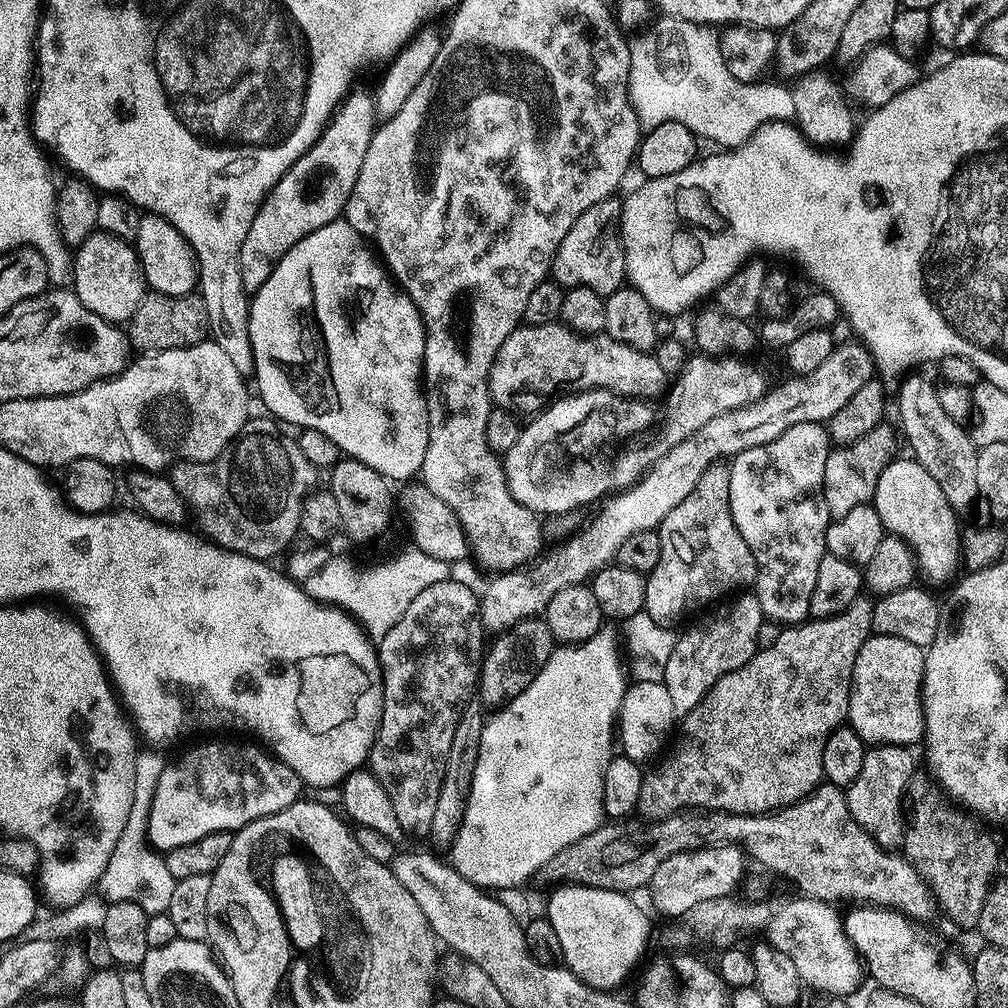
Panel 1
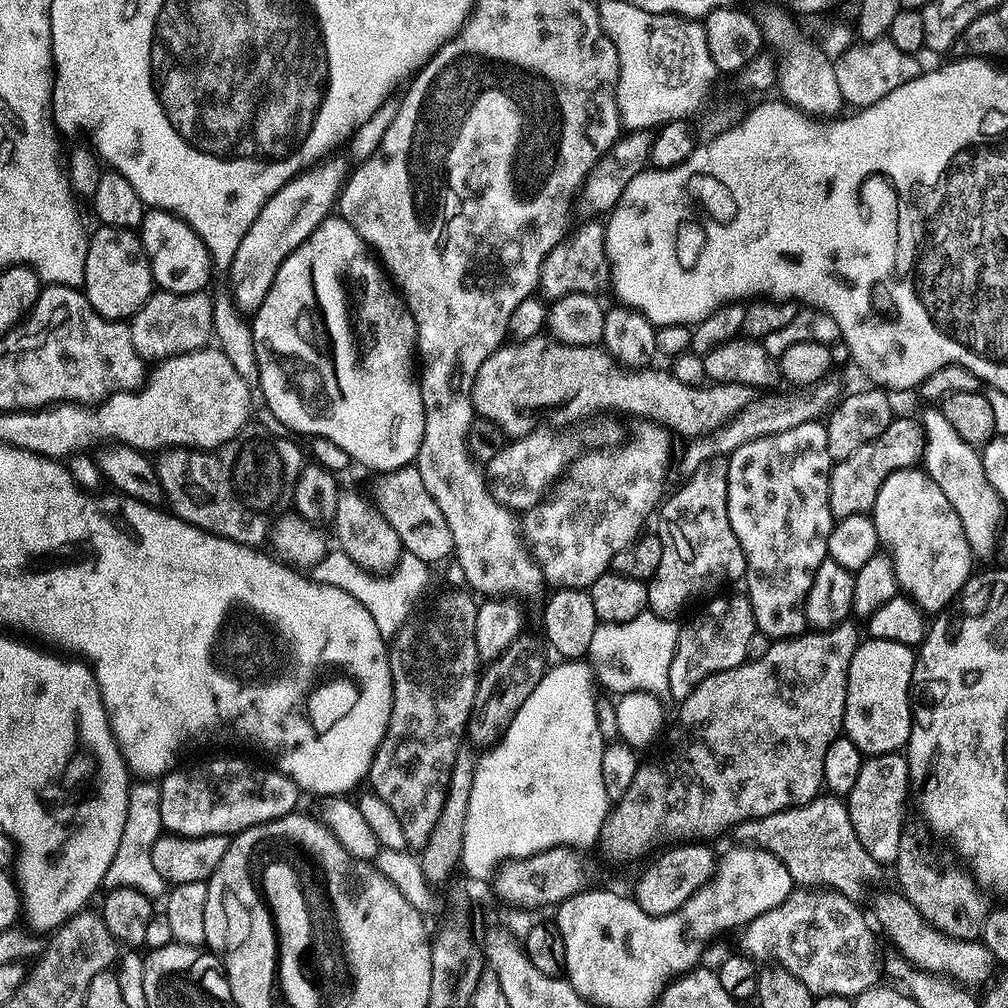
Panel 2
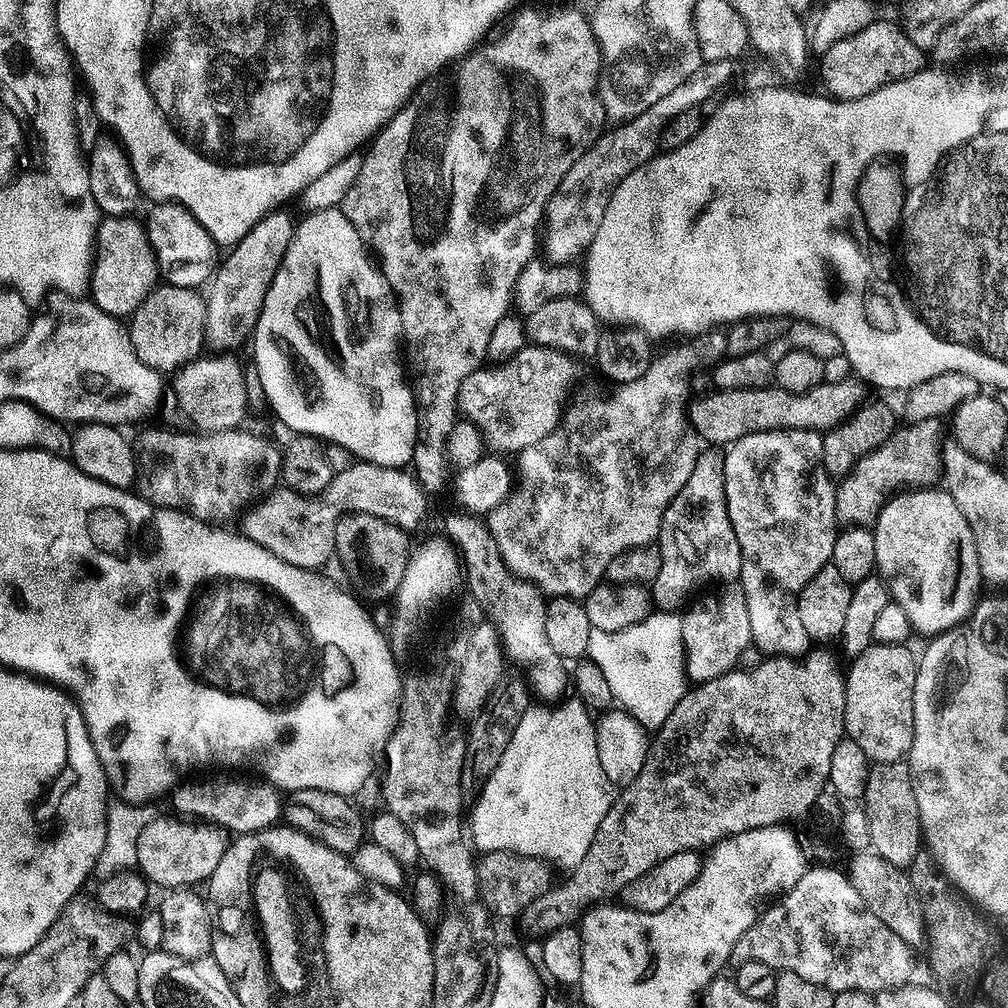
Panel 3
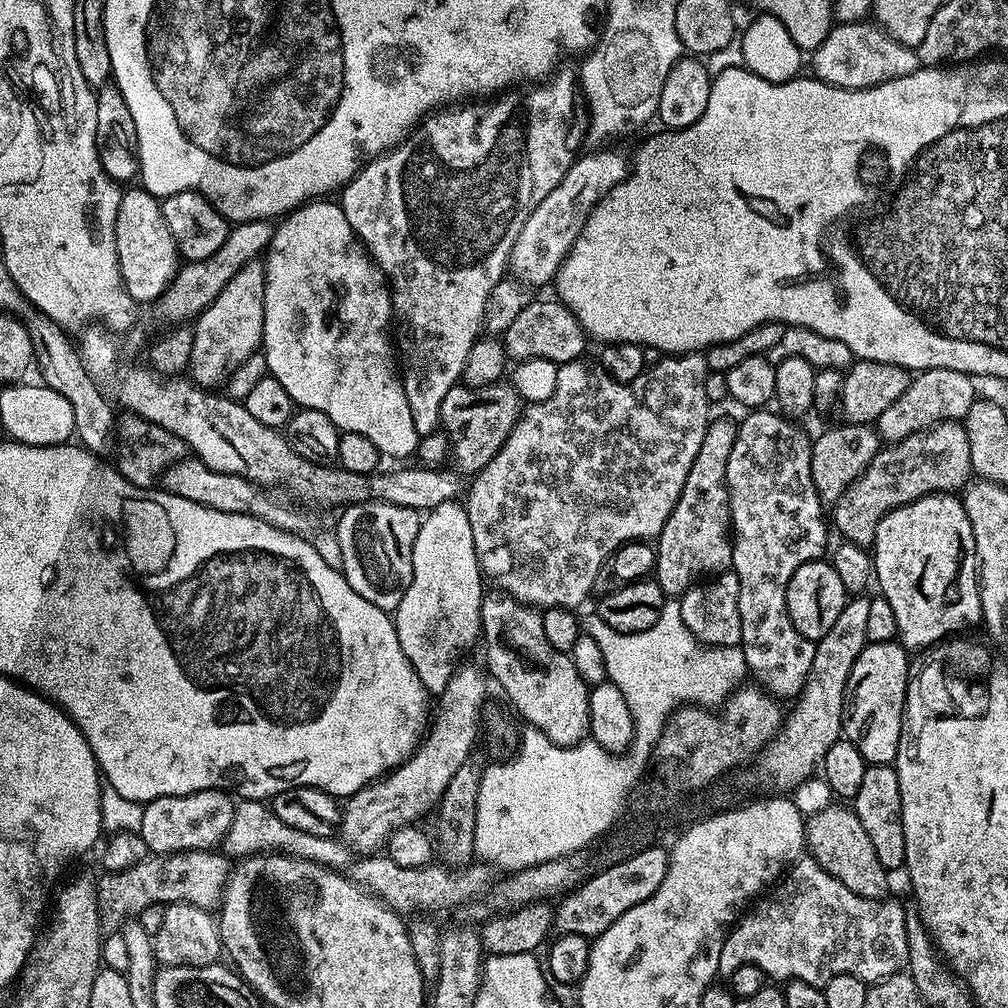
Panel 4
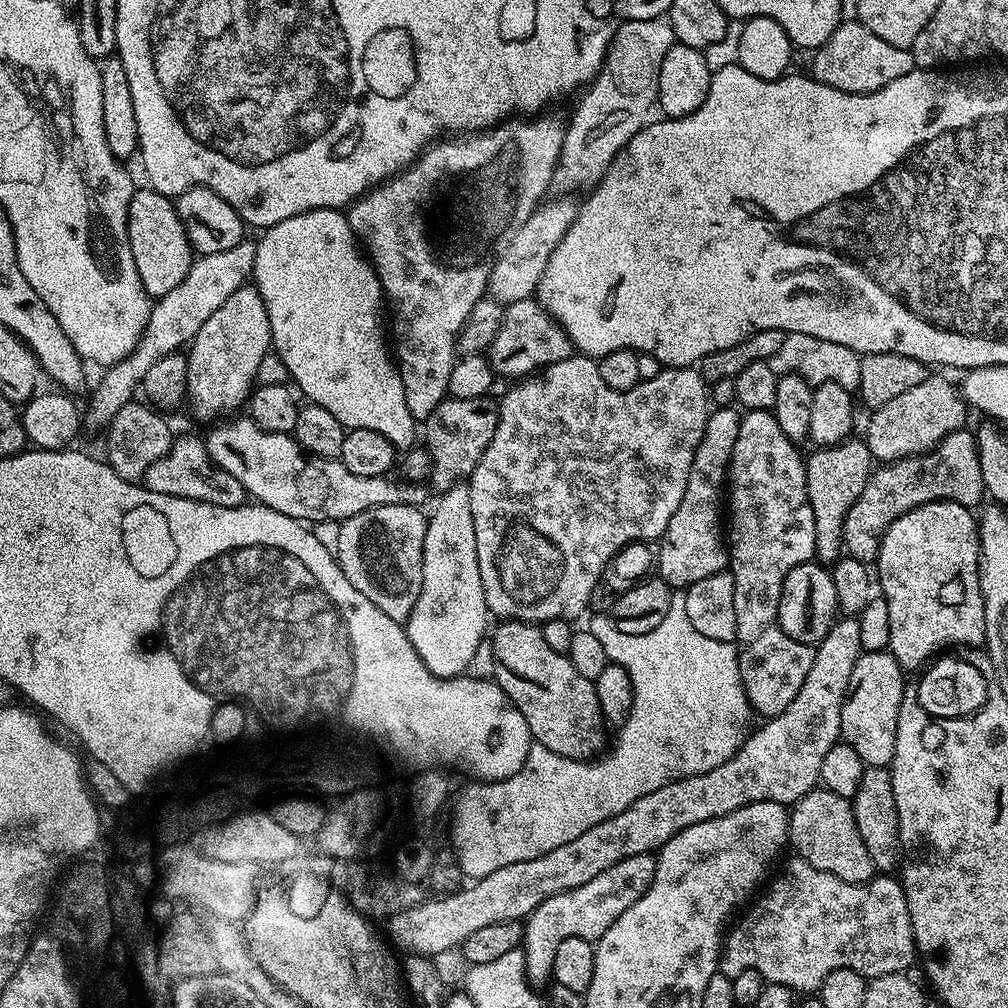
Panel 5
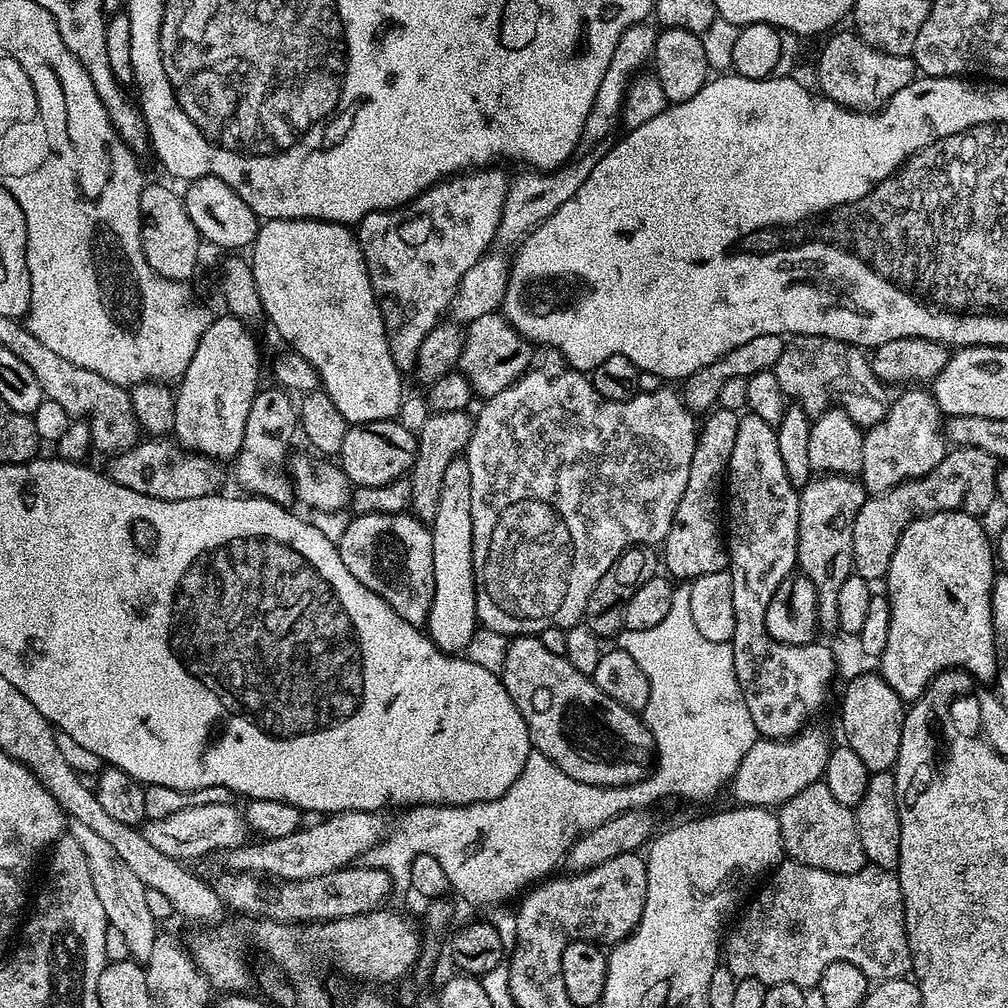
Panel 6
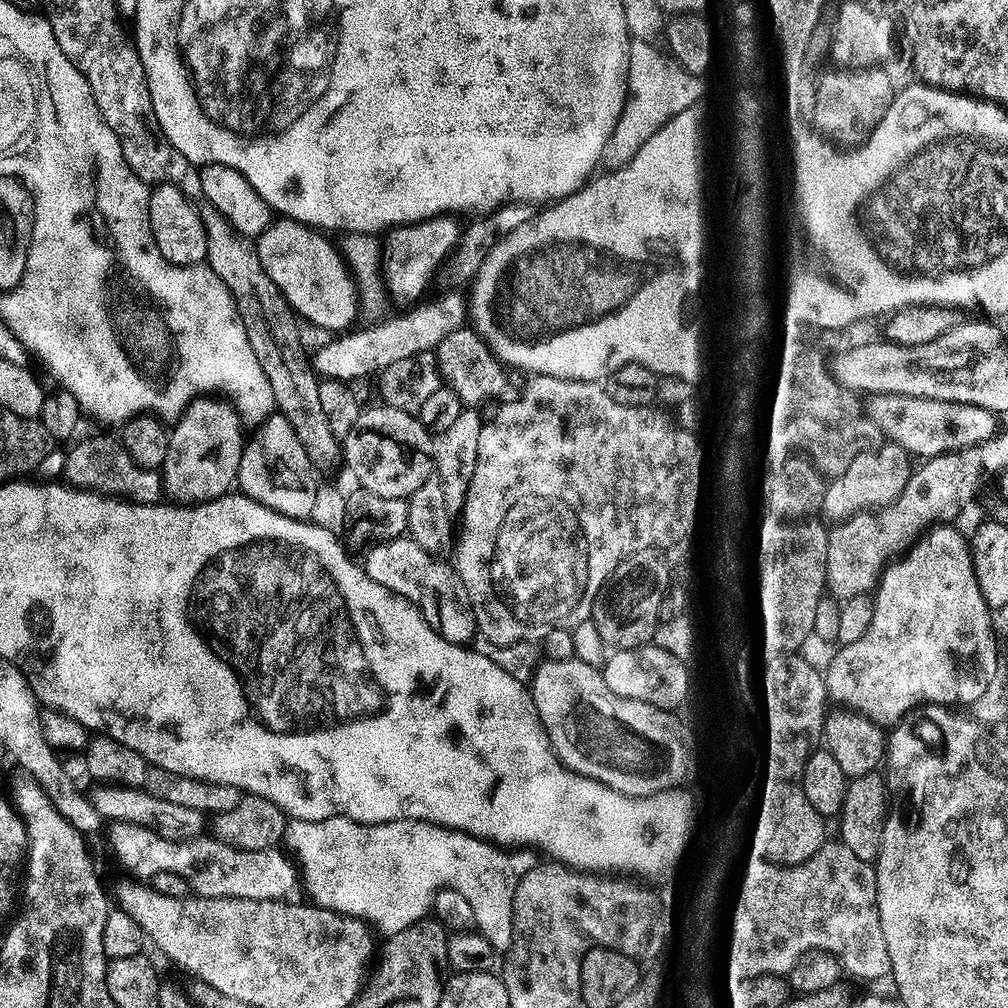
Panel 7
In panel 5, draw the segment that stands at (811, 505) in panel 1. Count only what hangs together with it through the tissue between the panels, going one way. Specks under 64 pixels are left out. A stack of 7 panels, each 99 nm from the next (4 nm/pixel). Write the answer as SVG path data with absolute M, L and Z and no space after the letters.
M745 411L740 417L738 442L734 442L734 454L728 463L726 477L727 491L732 491L732 536L730 532L727 550L734 578L734 614L738 617L734 643L748 703L755 711L757 708L764 718L782 714L786 706L798 698L798 690L802 690L806 674L810 674L810 666L814 666L816 654L813 645L790 638L790 634L786 634L778 622L778 602L786 574L790 574L794 566L809 563L816 555L814 510L806 494L805 457L800 456L796 448L799 448L797 441L782 434L782 426L778 426L771 411Z

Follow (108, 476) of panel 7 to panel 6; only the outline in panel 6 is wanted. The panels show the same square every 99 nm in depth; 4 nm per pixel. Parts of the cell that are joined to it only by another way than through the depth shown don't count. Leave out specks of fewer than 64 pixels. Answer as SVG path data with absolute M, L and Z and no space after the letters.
M144 438L130 450L115 453L106 467L106 474L126 490L138 490L150 498L185 500L215 496L224 484L224 472L219 463L208 456L199 456L172 438Z

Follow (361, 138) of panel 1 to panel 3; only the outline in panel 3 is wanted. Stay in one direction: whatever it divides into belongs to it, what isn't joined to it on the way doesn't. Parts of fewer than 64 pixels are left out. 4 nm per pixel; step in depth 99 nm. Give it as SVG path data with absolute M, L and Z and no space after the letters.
M284 210L269 212L239 242L227 249L228 257L219 261L206 288L208 305L204 342L209 349L228 354L236 350L232 348L239 344L249 343L262 314L262 302L266 302L266 290L270 290L274 274L280 269L282 258L292 241L293 231L294 220Z

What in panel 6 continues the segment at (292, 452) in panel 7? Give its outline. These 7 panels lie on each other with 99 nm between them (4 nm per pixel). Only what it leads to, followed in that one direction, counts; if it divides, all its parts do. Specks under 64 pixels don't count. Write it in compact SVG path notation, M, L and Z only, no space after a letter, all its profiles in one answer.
M276 386L271 387L259 389L251 402L246 416L243 444L234 461L234 467L243 491L286 506L294 498L286 463L290 454L290 440L298 432L298 410L293 397L287 391Z

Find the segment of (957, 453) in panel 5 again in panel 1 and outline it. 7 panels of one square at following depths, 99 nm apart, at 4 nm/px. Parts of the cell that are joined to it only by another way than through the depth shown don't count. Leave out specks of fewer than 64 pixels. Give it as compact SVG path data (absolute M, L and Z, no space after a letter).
M888 422L880 424L874 430L870 430L870 434L858 438L858 442L841 444L829 451L824 475L824 497L832 520L842 518L842 514L854 510L854 506L872 503L878 490L878 478L882 478L882 470L886 470L886 466L890 466L890 462L898 456L896 452L898 432L895 427L892 429L890 424Z

